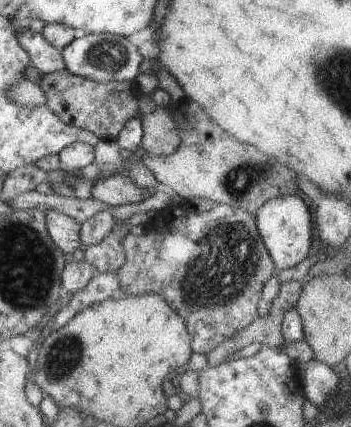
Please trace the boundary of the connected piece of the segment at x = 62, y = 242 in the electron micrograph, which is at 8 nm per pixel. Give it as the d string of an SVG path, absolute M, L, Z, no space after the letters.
M48 210L45 213L47 230L55 244L67 256L78 255L83 248L80 238L81 225L75 219L57 211Z

